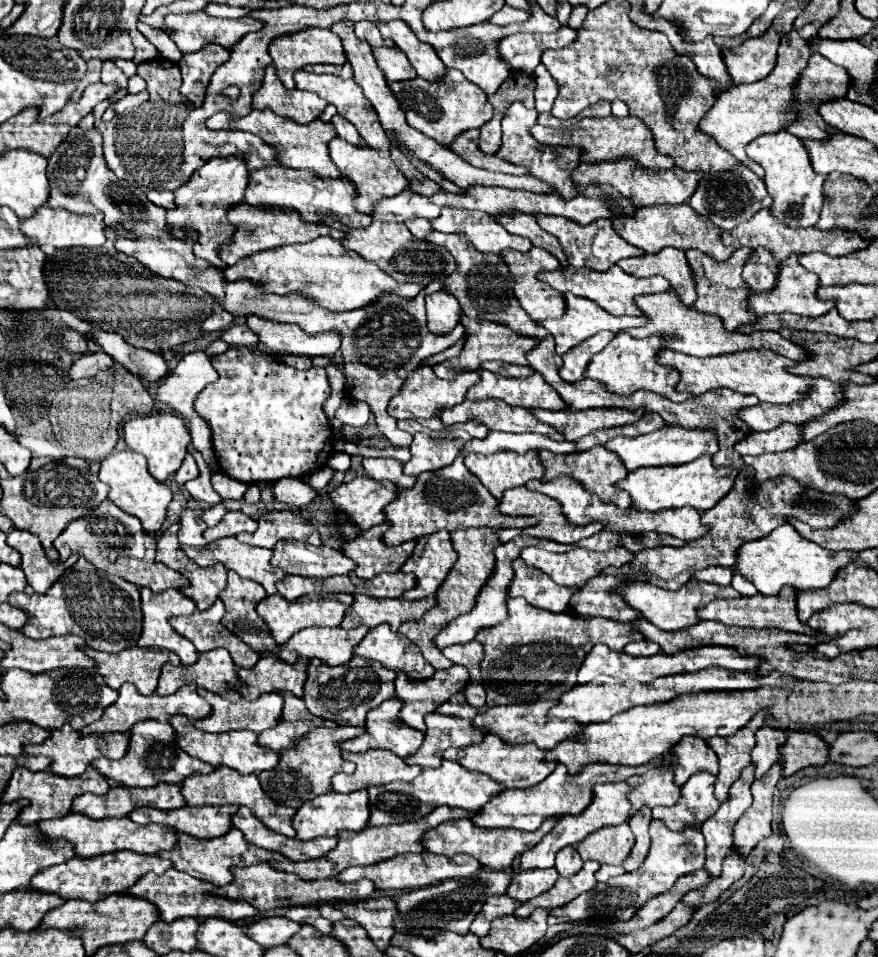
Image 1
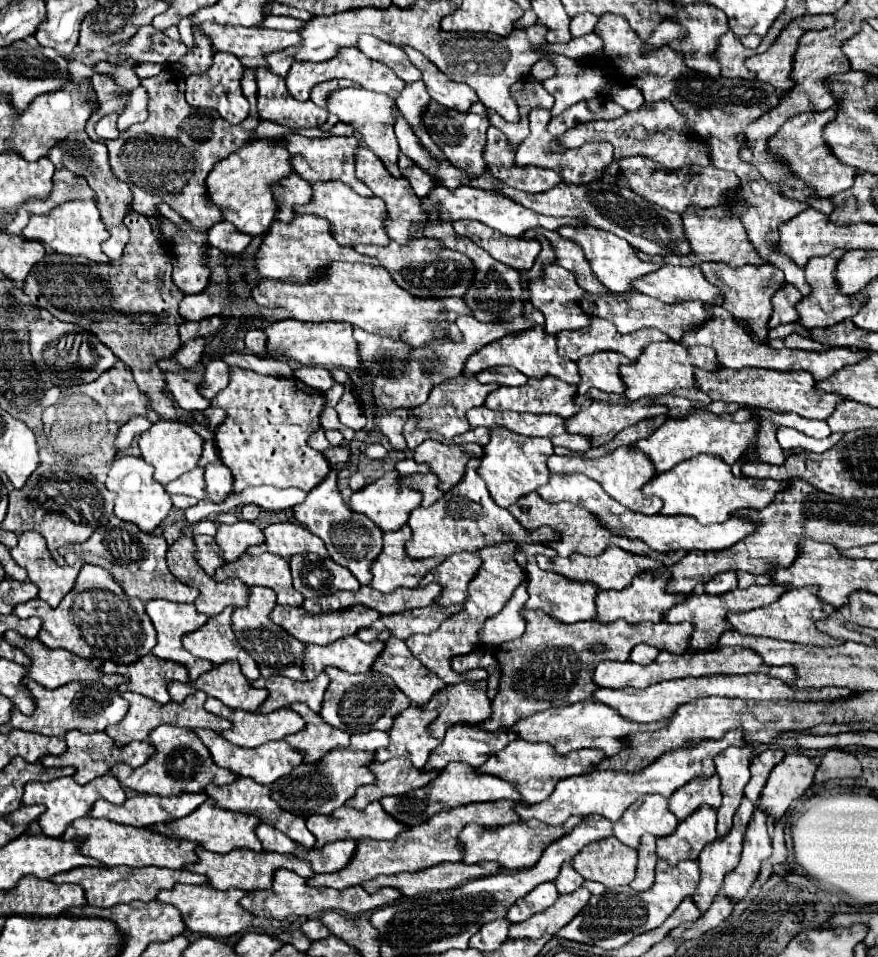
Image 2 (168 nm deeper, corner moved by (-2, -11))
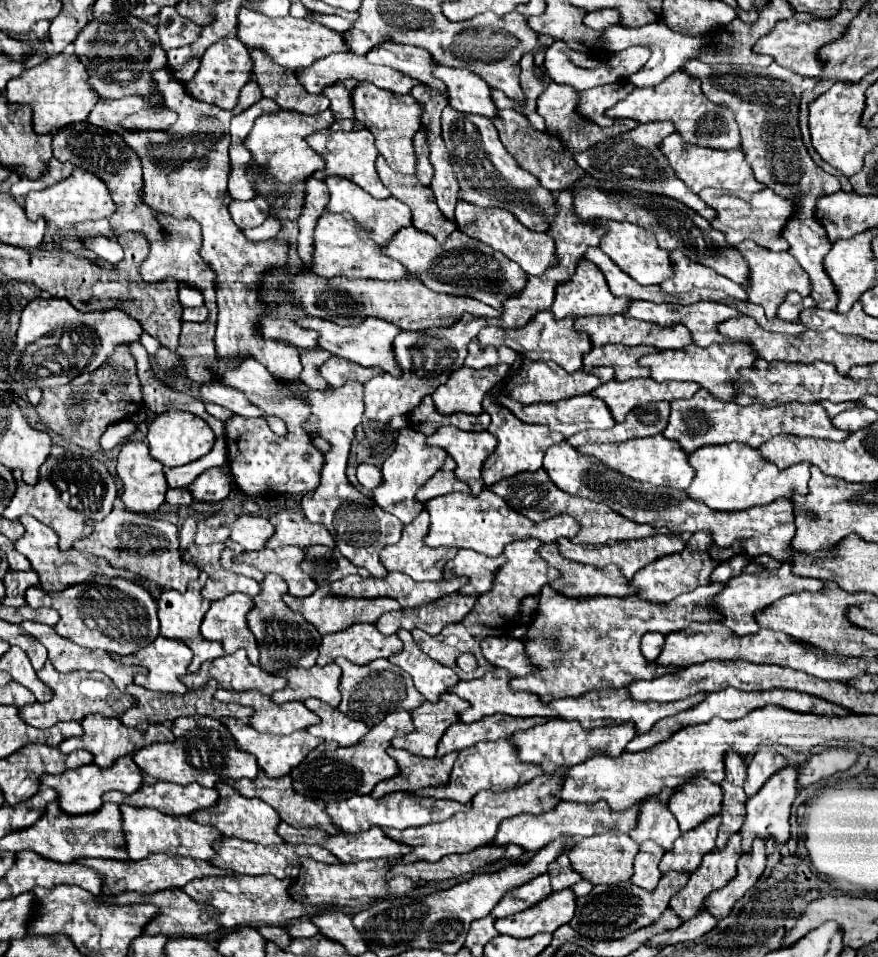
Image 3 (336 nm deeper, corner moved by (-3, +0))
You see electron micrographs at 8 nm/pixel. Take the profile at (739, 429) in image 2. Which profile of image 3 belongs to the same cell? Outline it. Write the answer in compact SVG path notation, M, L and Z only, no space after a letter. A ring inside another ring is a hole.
M698 389L694 397L690 399L676 399L670 403L670 419L662 435L670 441L680 443L684 453L694 453L696 449L704 445L716 445L716 443L730 443L738 441L748 447L758 449L764 445L768 439L776 435L796 435L796 437L814 437L814 439L828 439L828 441L842 441L848 433L838 433L834 429L830 417L826 411L812 403L812 405L802 405L802 403L784 403L776 407L766 407L766 405L750 405L750 407L740 407L736 403L726 403L710 397L706 389Z

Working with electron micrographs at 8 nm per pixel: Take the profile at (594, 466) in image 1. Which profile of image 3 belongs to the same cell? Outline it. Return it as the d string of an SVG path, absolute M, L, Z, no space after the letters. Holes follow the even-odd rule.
M662 435L634 439L634 441L626 441L626 443L618 443L618 445L614 445L614 443L582 445L582 447L576 447L576 449L584 455L596 457L606 467L616 469L624 477L630 477L634 481L644 481L644 483L650 483L650 485L666 485L666 487L676 487L676 489L688 489L688 485L694 477L694 469L690 469L690 465L688 465L688 455L684 455L682 449L678 449L678 445L674 445L674 441L668 441Z

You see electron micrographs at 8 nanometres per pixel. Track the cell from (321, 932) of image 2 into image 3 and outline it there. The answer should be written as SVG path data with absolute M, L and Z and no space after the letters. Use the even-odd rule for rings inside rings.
M300 919L288 925L288 933L292 937L314 937L318 933L318 927L310 919Z

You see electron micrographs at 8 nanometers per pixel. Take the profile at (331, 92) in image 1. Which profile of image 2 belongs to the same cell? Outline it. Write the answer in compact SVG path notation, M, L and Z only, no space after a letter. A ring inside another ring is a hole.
M365 88L337 90L335 94L329 96L329 102L327 102L329 112L339 116L341 122L353 126L359 132L359 136L363 138L363 142L379 156L379 160L385 164L385 168L395 178L399 178L401 176L399 166L397 166L399 144L397 144L397 138L395 138L395 132L393 132L393 114L391 114L393 106L395 106L395 100L391 100L389 96L379 94L379 92L371 92L371 90L365 90Z

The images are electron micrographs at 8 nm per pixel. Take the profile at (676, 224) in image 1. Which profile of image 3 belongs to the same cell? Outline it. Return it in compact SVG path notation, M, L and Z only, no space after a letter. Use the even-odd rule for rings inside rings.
M710 189L710 197L706 197L706 201L716 211L716 217L710 221L710 227L720 231L726 237L728 245L740 245L742 241L750 239L756 245L766 247L770 251L786 251L786 241L780 241L778 233L780 233L782 225L786 223L786 217L790 217L790 213L794 213L794 205L790 205L790 201L774 195L770 189L762 189L748 197L716 195Z

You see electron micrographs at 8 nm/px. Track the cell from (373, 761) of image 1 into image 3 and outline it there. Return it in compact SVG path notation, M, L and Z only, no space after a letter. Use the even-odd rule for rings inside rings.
M390 747L386 751L398 763L400 773L396 777L380 781L370 793L370 797L374 797L374 799L378 799L386 793L392 793L392 791L416 791L422 787L438 787L448 781L452 763L456 761L456 753L426 759L426 757L418 757L418 755L414 755L410 751L402 751L402 749Z

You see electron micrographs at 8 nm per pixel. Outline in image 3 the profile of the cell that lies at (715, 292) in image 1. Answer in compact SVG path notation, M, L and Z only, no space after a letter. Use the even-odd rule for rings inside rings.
M750 241L750 245L752 245L752 249L746 249L744 245L736 247L742 253L742 257L748 261L748 267L750 267L746 295L748 295L748 301L758 303L758 305L764 307L768 319L774 319L776 317L776 309L782 303L782 297L784 297L786 291L798 291L800 295L808 295L810 293L808 277L806 277L804 269L794 261L794 257L790 257L790 253L786 253L786 251L772 253L768 249L762 249L760 245L754 245L752 241Z

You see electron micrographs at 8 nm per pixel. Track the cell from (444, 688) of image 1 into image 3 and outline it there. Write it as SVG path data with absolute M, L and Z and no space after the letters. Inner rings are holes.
M492 669L488 671L482 679L472 679L472 681L460 681L458 685L450 687L450 693L456 693L460 699L470 703L470 709L466 709L464 713L460 713L460 721L462 723L472 723L472 721L480 721L486 715L494 715L494 713L504 713L504 715L514 715L514 717L534 717L534 715L554 715L550 713L550 709L538 701L538 697L526 693L526 691L510 691L508 689L508 681L510 681L510 673L506 673L504 669Z

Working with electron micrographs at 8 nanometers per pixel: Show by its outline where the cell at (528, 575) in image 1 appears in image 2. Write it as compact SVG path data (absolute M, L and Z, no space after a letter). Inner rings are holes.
M535 556L527 558L527 576L529 576L529 584L527 584L527 592L529 592L529 602L525 604L525 608L531 610L543 610L549 616L561 620L561 622L579 622L579 620L593 620L597 616L597 608L595 608L595 596L597 596L597 586L589 584L589 582L575 582L569 580L561 574L549 572L549 570L541 570L537 566Z

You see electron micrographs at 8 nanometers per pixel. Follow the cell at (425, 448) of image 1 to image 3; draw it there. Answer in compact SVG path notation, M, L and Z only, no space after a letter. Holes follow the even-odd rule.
M440 427L436 433L426 437L426 443L444 449L456 461L456 479L468 483L474 495L482 491L482 463L496 447L496 437L492 433L466 433L454 427Z

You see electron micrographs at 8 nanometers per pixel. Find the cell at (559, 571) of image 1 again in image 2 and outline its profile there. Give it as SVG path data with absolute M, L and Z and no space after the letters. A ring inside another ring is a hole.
M609 546L605 548L603 554L599 556L581 556L581 554L571 554L567 558L545 558L545 556L537 556L537 562L543 570L553 570L557 574L563 574L571 580L579 580L579 582L593 582L597 584L599 590L623 590L627 588L635 576L647 572L647 570L657 570L657 568L663 568L661 562L649 558L649 556L637 556L637 554L631 554L631 552L625 552L617 546Z

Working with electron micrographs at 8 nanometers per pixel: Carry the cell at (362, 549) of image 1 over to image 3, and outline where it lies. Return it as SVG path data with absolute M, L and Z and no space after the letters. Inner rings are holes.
M422 511L412 523L404 525L402 529L402 537L398 543L394 545L386 545L380 553L380 561L382 565L388 569L388 571L400 571L400 573L406 573L410 575L414 581L440 581L442 579L442 567L446 565L448 559L454 557L456 549L452 547L426 547L422 543L422 537L424 533L428 531L428 525L430 525L430 517L426 511Z

